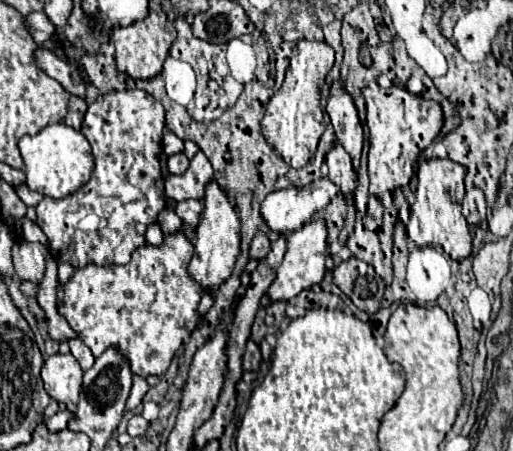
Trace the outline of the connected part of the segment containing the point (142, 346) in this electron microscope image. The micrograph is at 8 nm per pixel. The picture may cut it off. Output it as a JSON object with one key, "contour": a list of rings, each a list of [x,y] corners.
{"contour":[[[174,232],[164,238],[162,246],[140,246],[132,252],[132,260],[124,266],[84,266],[74,272],[66,286],[58,286],[58,300],[64,304],[58,312],[68,320],[68,324],[78,332],[80,340],[92,350],[94,356],[100,356],[110,344],[118,346],[120,352],[130,360],[130,368],[134,374],[146,378],[150,374],[162,376],[176,350],[190,338],[190,332],[196,328],[200,314],[198,302],[202,296],[202,288],[188,274],[188,264],[194,254],[194,246],[182,232]]]}

